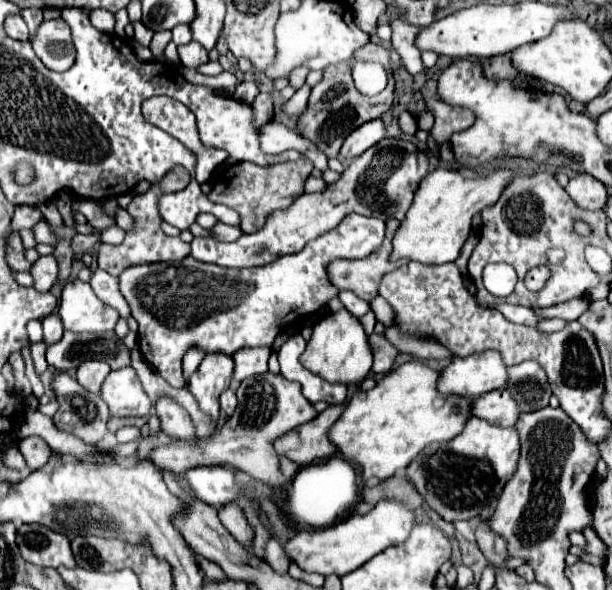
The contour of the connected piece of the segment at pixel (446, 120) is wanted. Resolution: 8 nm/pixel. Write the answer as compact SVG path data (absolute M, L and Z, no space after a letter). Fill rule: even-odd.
M426 98L426 110L434 114L434 126L432 126L432 136L436 142L446 142L452 132L464 130L475 120L472 111L466 108L451 107L444 102L436 102L432 98Z

